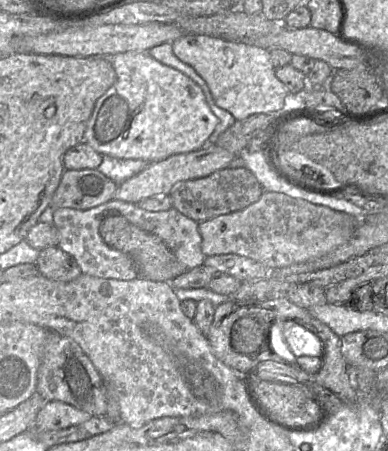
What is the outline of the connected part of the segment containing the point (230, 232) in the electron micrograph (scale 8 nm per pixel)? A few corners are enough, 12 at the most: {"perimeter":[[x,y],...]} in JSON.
{"perimeter":[[264,191],[198,222],[206,257],[273,269],[334,251],[365,219]]}

